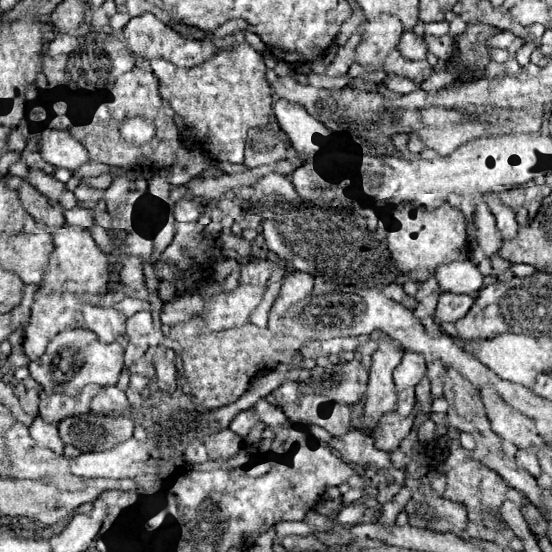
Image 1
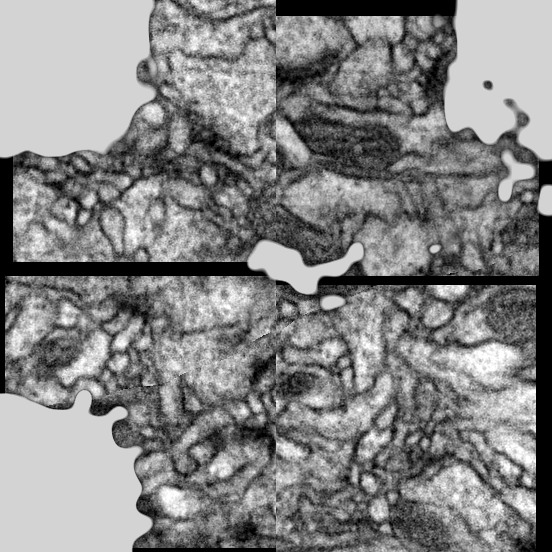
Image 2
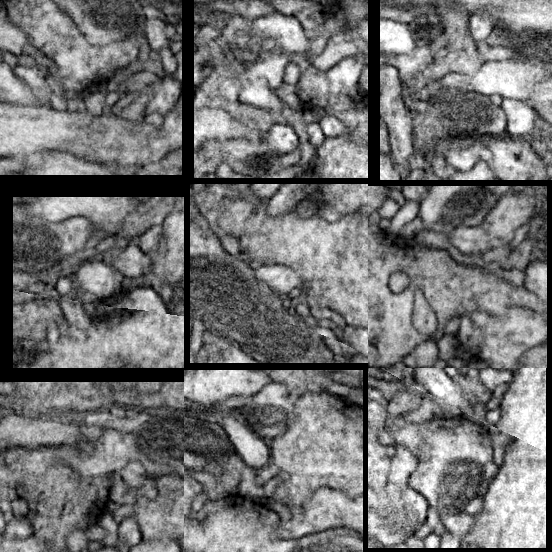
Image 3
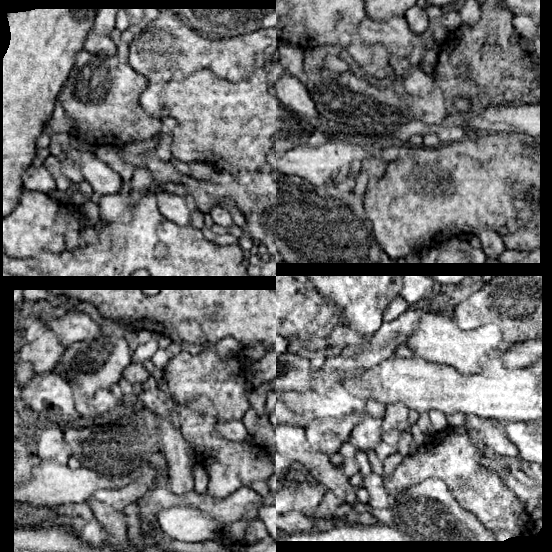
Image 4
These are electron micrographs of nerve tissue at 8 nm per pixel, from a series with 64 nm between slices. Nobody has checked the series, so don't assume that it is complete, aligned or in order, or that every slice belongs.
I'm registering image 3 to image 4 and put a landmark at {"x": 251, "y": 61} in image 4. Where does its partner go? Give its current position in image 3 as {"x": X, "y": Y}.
{"x": 306, "y": 506}

